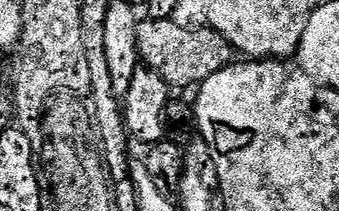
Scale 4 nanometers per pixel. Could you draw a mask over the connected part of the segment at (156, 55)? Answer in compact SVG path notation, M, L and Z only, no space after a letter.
M171 19L138 21L136 30L138 59L146 67L155 71L172 89L191 88L203 84L213 74L217 74L233 60L233 49L230 42L208 26L197 30L185 30Z

